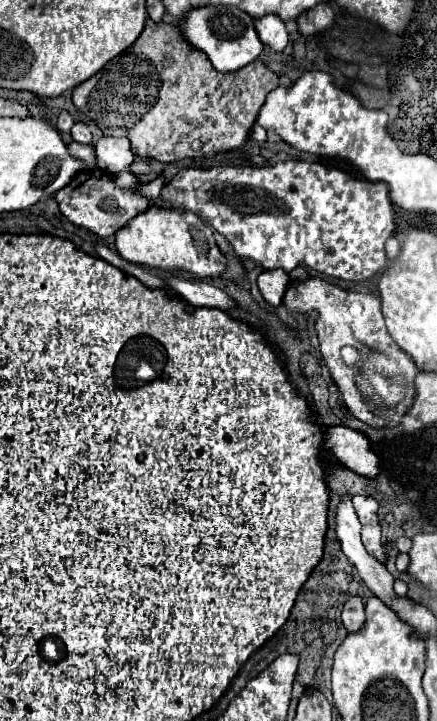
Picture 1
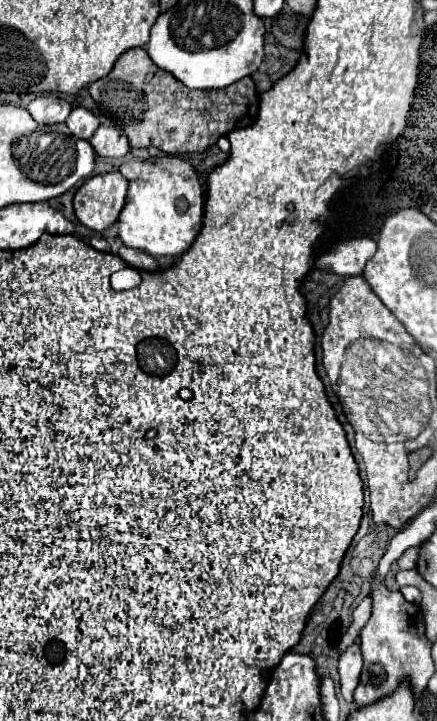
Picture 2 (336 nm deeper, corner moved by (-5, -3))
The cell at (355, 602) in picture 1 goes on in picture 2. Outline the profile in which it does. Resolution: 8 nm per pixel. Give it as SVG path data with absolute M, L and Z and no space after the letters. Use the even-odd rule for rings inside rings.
M352 643L342 655L340 655L340 665L338 665L338 673L340 673L340 693L342 697L352 703L352 693L358 685L358 677L360 677L360 669L362 669L362 653L360 653L360 645Z

